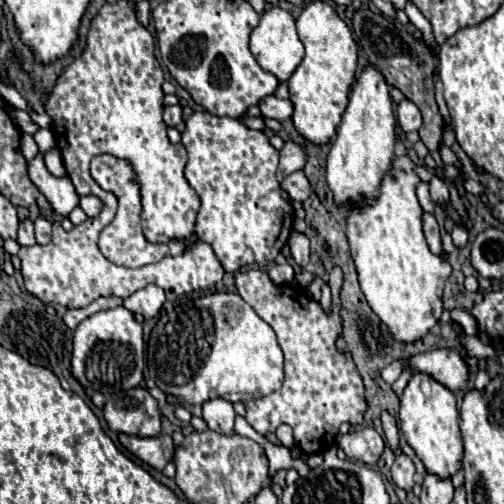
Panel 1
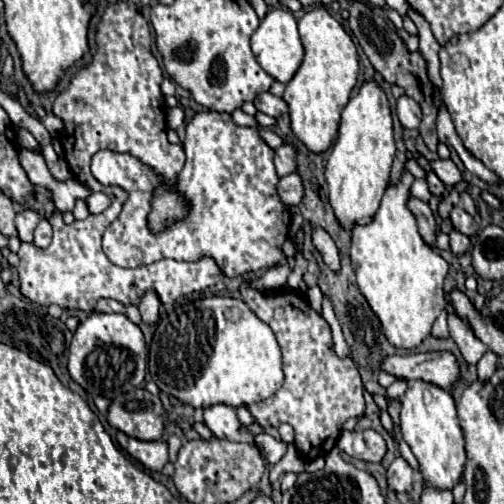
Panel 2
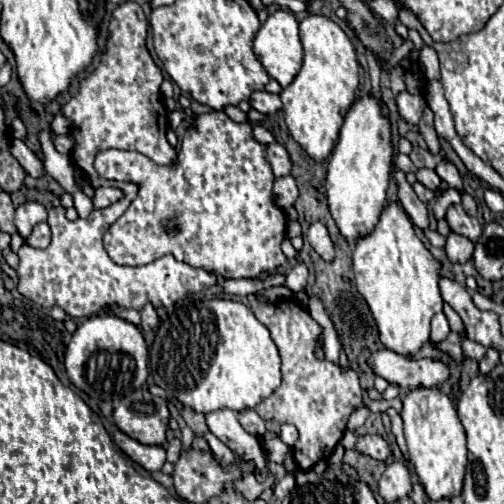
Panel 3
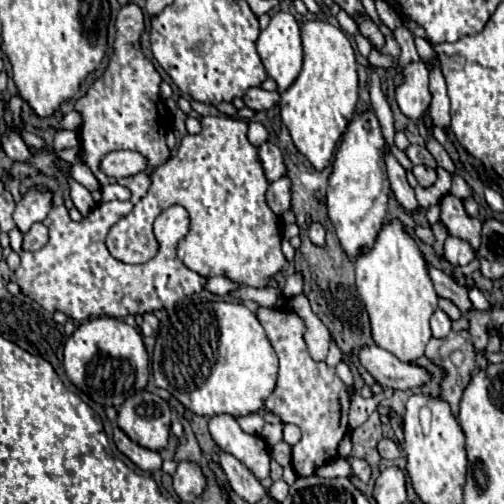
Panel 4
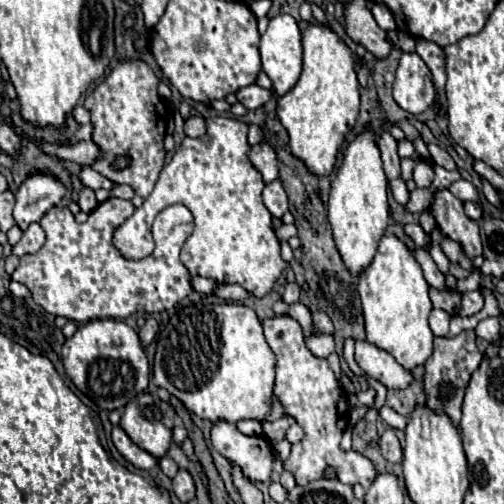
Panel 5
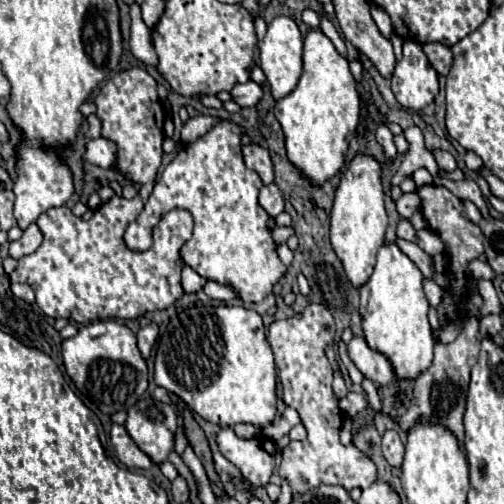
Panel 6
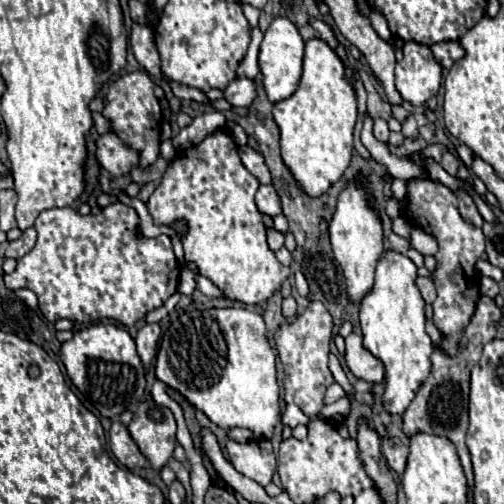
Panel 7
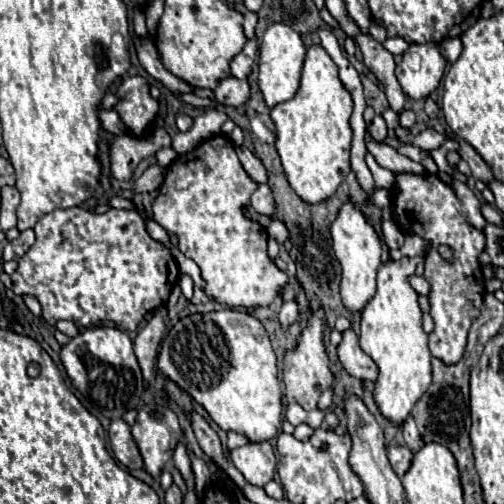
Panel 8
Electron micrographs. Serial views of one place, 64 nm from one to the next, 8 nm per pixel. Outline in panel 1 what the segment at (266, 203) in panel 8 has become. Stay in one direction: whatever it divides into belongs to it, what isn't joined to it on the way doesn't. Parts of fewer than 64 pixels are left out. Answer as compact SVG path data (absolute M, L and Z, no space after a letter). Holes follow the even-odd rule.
M302 170L286 176L282 182L282 188L290 194L292 200L298 200L298 202L304 202L310 196L310 182Z

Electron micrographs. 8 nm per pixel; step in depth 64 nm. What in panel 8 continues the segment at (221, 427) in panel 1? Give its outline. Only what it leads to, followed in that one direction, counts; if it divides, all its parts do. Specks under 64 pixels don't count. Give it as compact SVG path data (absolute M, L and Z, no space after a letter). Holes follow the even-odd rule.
M248 442L230 450L230 460L244 474L244 478L256 486L264 486L272 480L276 470L276 456L268 442Z

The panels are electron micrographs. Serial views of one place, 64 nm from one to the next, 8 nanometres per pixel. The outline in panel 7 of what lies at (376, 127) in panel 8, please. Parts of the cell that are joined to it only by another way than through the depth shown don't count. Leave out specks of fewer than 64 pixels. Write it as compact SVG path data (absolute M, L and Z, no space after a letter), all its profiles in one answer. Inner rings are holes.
M374 120L374 136L376 136L376 140L380 140L380 142L388 142L388 138L390 138L390 130L388 130L388 124L386 124L386 120Z

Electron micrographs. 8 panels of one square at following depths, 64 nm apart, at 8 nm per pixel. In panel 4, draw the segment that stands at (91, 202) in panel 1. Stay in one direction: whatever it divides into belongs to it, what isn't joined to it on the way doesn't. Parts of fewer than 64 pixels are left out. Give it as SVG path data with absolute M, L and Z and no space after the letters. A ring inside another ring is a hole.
M120 184L102 186L100 192L102 192L102 200L100 200L100 204L112 202L112 200L130 200L130 190L124 188L124 186L120 186Z

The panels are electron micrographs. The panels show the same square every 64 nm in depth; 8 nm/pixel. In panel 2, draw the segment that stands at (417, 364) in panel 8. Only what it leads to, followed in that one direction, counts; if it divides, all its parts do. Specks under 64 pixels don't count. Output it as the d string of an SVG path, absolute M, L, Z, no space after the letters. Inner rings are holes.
M402 170L400 182L386 188L372 222L364 226L354 224L350 232L350 256L358 288L380 318L386 338L398 348L416 348L446 308L442 284L448 274L448 262L424 244L416 228L416 216L408 212L408 200L412 198L410 186L414 180L408 170Z

